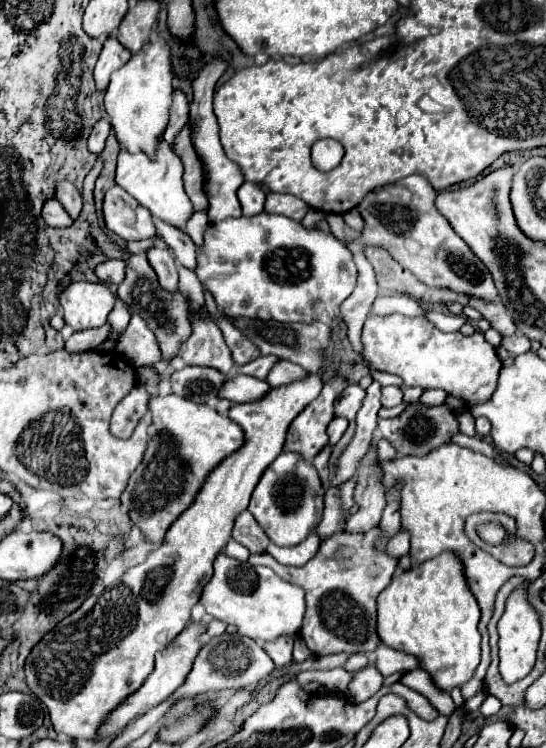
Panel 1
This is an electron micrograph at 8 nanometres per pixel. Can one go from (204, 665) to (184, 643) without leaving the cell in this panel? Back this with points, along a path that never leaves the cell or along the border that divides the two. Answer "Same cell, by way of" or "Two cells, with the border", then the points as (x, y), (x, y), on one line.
Two cells, with the border (153, 707), (168, 700), (186, 682), (187, 676), (190, 674), (194, 661), (205, 641)

